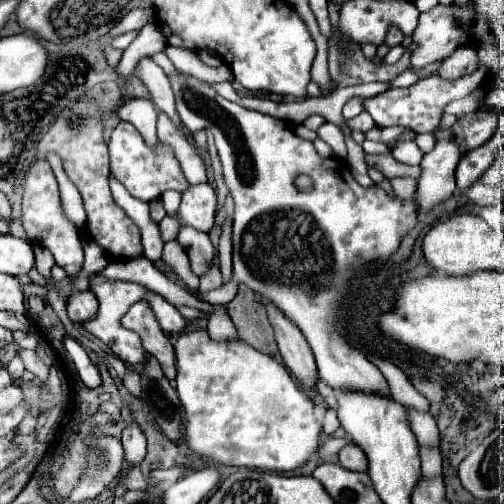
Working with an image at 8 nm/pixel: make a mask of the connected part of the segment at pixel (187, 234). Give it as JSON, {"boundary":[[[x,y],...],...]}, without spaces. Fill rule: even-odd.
{"boundary":[[[182,226],[178,232],[178,242],[184,246],[184,250],[190,258],[192,270],[198,276],[204,274],[208,270],[208,266],[212,264],[212,258],[214,258],[214,246],[212,246],[208,234],[198,232],[190,226]]]}

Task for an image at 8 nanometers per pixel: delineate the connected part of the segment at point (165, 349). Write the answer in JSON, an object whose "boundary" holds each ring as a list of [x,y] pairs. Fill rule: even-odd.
{"boundary":[[[146,300],[136,302],[124,316],[122,326],[134,330],[142,338],[142,346],[148,354],[156,356],[162,372],[168,380],[174,380],[174,348],[162,328],[158,326],[158,320],[154,318],[154,312],[150,310],[150,304]]]}

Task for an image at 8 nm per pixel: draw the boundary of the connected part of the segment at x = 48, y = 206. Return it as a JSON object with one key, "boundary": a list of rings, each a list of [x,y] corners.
{"boundary":[[[38,160],[24,182],[24,198],[22,198],[22,226],[26,236],[34,242],[40,240],[42,246],[46,246],[56,264],[62,266],[68,274],[74,274],[82,269],[84,262],[84,252],[80,232],[78,228],[66,220],[66,216],[60,210],[60,196],[58,196],[58,184],[54,178],[54,172],[48,162]]]}

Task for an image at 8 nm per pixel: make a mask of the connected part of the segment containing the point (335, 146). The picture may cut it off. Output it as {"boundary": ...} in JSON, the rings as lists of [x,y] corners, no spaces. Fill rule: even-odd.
{"boundary":[[[326,122],[326,124],[322,124],[318,128],[318,136],[332,148],[332,155],[334,157],[339,159],[345,159],[347,157],[344,132],[340,130],[340,126]]]}

